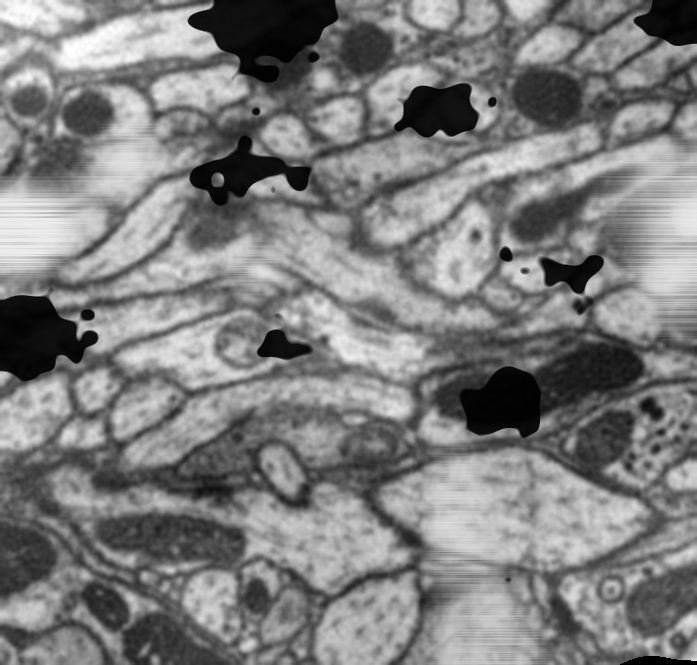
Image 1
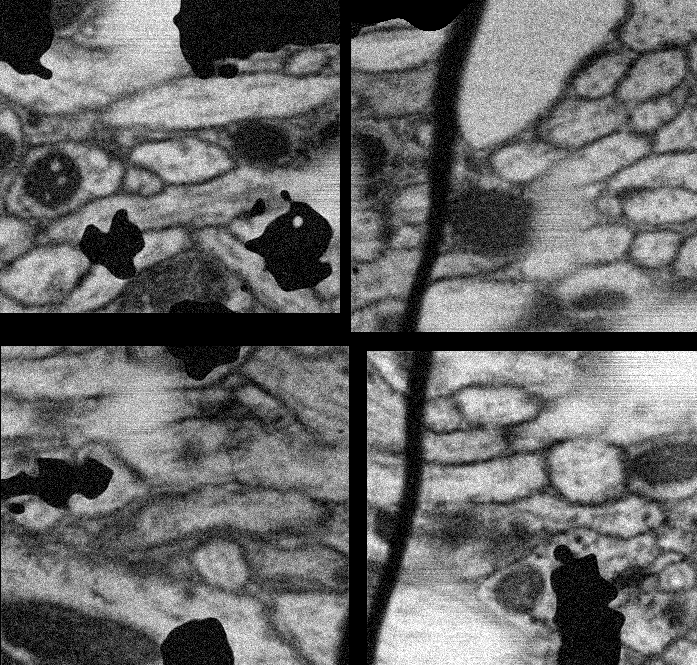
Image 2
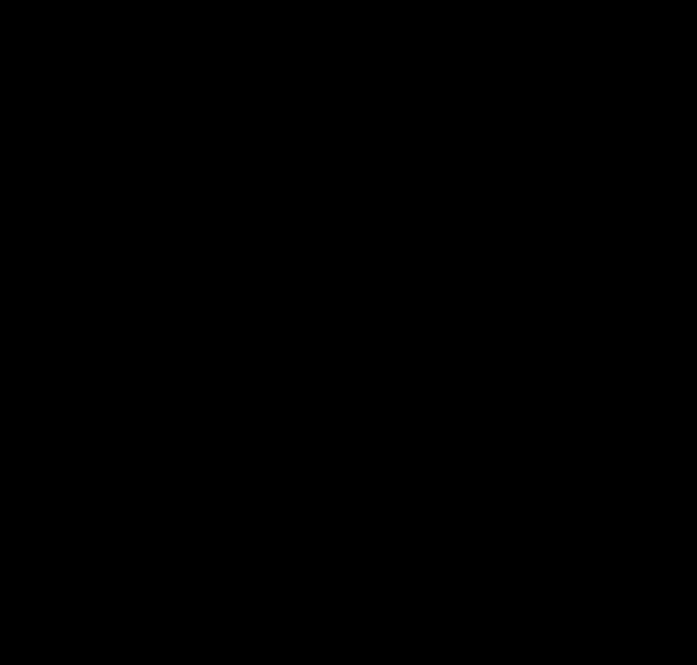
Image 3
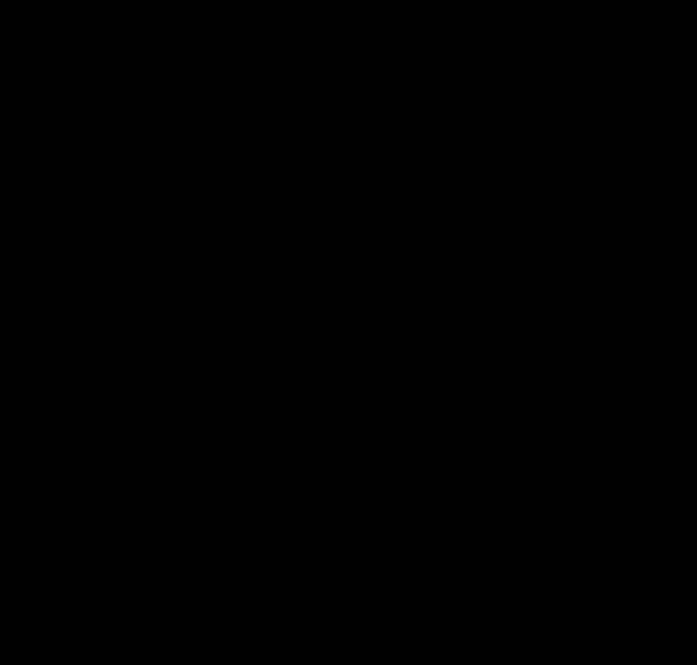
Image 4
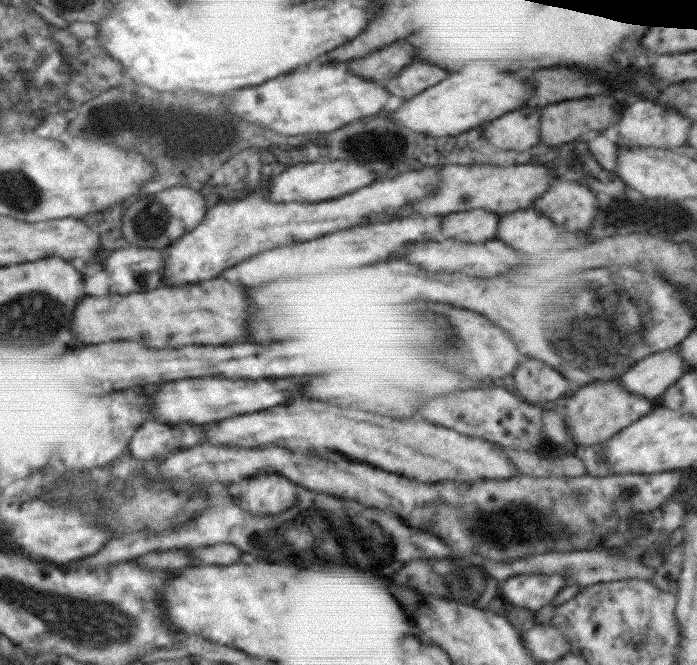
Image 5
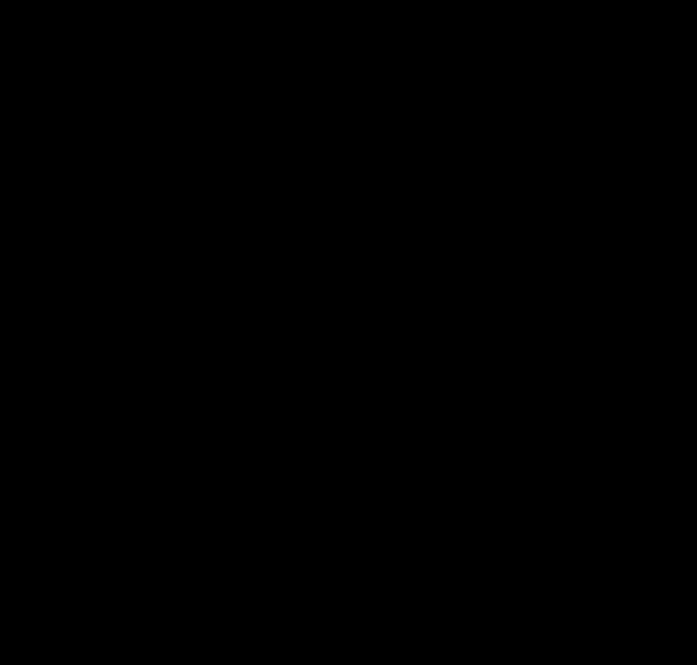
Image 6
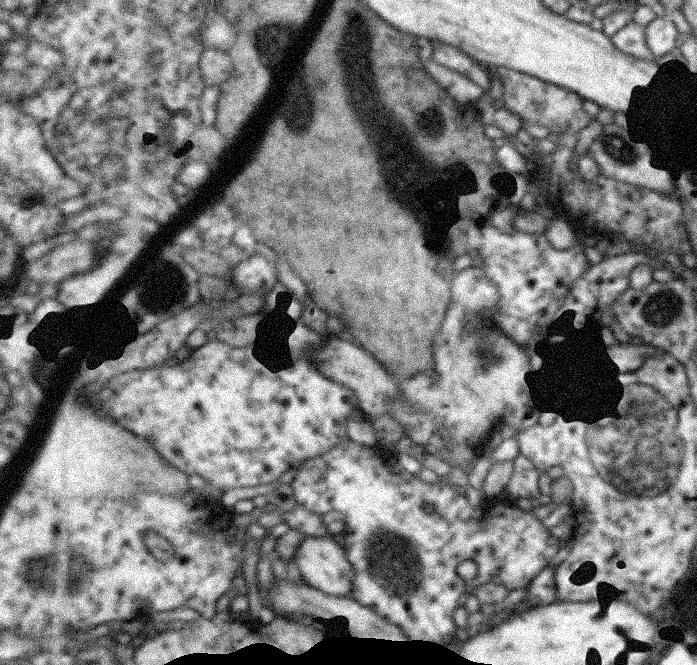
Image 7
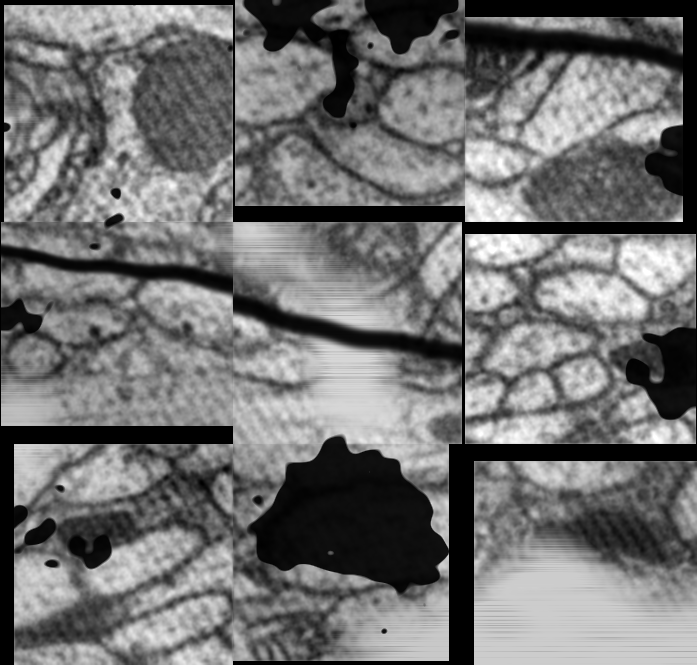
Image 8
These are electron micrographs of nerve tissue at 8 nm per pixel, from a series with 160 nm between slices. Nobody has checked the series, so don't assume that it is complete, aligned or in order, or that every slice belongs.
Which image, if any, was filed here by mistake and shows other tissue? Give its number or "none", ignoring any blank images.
7

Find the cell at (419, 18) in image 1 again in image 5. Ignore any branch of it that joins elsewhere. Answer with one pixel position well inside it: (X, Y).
(521, 130)

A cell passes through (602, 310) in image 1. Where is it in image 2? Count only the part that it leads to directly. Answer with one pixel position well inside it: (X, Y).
(587, 471)

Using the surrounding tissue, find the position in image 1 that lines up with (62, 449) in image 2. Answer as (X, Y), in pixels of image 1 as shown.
(119, 352)

